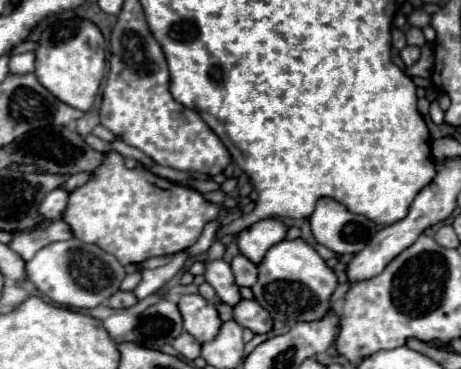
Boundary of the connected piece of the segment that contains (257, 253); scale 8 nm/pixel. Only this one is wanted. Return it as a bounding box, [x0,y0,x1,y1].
[239,219,287,265]

